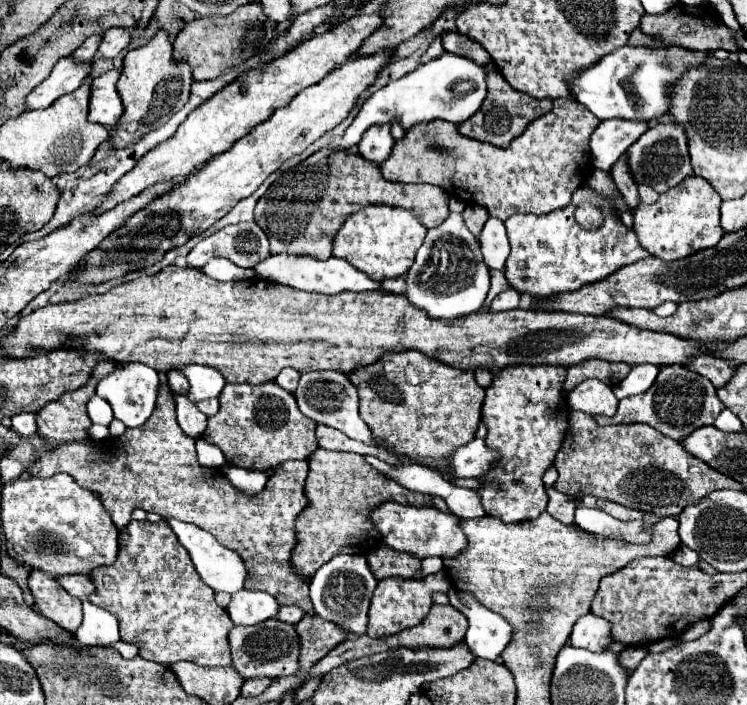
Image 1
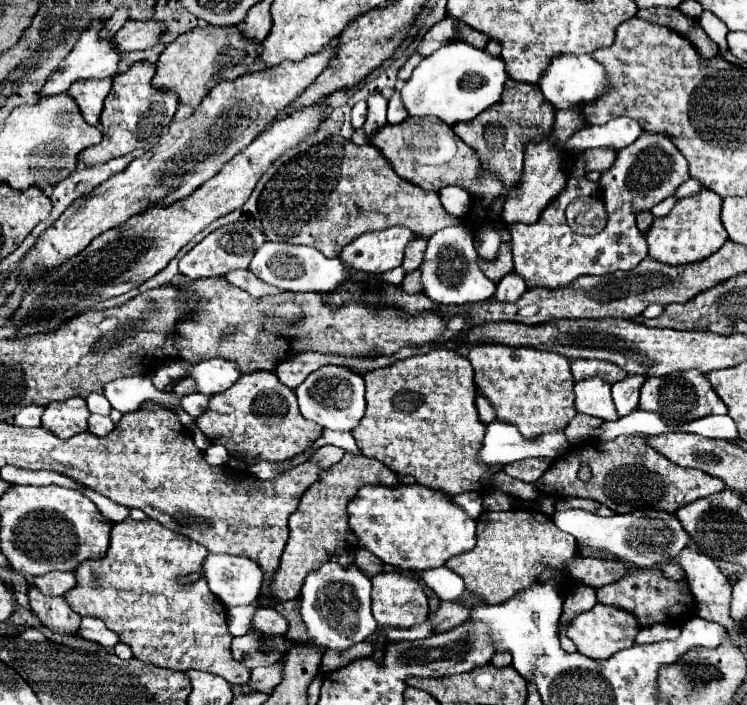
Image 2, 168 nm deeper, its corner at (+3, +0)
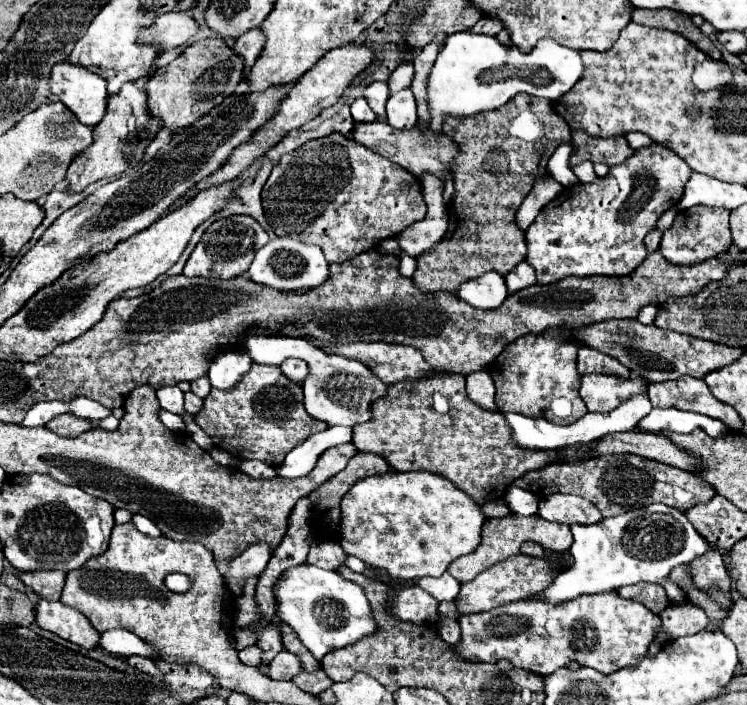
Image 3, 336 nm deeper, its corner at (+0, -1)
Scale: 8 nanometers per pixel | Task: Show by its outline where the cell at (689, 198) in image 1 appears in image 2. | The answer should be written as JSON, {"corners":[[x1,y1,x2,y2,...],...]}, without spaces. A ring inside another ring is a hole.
{"corners":[[702,189,692,197,678,199,672,211,666,217,654,217,652,225,644,233,650,249,648,255,668,265,686,265,710,257,728,239,724,225,720,221,720,207,722,207,722,199,708,189]]}

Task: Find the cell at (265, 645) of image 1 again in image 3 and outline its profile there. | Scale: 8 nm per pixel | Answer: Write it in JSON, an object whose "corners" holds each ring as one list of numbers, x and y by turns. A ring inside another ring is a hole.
{"corners":[[249,646,249,648,243,648,239,652,239,660,247,666,259,666,261,664,261,650,257,646]]}

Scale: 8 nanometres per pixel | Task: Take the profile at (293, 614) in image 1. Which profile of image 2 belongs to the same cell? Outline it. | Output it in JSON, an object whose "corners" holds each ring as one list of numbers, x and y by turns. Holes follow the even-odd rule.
{"corners":[[258,607,256,619,254,619,254,629,262,631,266,635,286,635,288,621,280,613,276,613,268,607]]}

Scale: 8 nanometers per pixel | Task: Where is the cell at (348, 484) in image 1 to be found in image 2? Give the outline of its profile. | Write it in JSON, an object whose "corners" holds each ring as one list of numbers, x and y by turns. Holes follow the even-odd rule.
{"corners":[[344,455,342,461,332,465,330,469,320,471,318,481,310,485,310,489,302,495,302,501,296,509,296,513,290,515,290,539,286,543,282,561,278,571,272,577,270,593,278,601,294,599,300,595,304,579,308,573,316,571,320,565,330,561,336,551,358,551,358,537,350,531,348,527,348,513,346,505,356,497,360,487,378,483,386,487,396,487,400,485,398,475,388,469,382,461,362,457,362,455]]}

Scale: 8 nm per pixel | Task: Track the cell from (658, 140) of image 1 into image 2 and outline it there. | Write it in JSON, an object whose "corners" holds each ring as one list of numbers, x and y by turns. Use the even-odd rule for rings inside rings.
{"corners":[[642,133,630,147,624,147,622,151,618,151,614,165,600,177,600,181,592,183,586,177,570,177,566,189,542,211,540,219,534,225,526,225,526,223,512,223,508,225,510,229,510,245,512,245,512,257,514,257,514,273,520,275,526,281,526,287,548,287,548,289,560,289,566,287,568,283,576,281,582,275,606,275,612,271,630,271,632,267,636,267,646,255,648,255,648,245,644,235,638,231,636,221,634,221,634,213,648,209,656,203,660,203,662,199,670,197,676,193,676,189,690,179,688,173,688,163,684,159,684,155,676,149,676,145,670,141,670,137,662,135,662,133],[580,195,600,195,602,203,608,209,608,223,606,229,598,235,592,237,584,237,584,235,576,235,570,231,570,227,566,225,566,217,564,217,564,209,568,207,568,203]]}

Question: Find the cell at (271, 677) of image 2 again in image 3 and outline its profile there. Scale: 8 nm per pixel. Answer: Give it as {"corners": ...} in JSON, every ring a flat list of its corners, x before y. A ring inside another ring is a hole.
{"corners":[[281,650,273,662,269,664,269,678,275,680,291,680,297,672,301,672,301,660,299,656,291,654,289,650]]}

